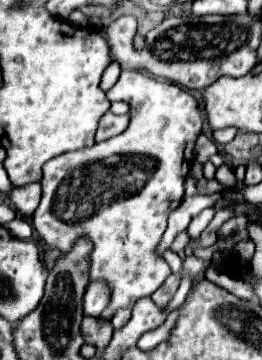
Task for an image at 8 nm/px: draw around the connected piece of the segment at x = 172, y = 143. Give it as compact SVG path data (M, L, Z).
M122 71L118 83L106 97L110 102L126 101L130 105L130 125L112 139L88 149L58 155L44 163L44 175L40 179L42 201L32 217L42 241L60 253L68 253L80 237L88 237L94 245L90 255L90 279L104 281L110 287L110 303L100 313L102 323L110 323L118 309L132 309L140 297L152 295L172 273L168 263L156 255L156 247L162 239L170 211L176 209L184 197L184 179L194 159L192 147L204 123L198 103L188 91L168 81L154 81L140 71Z

